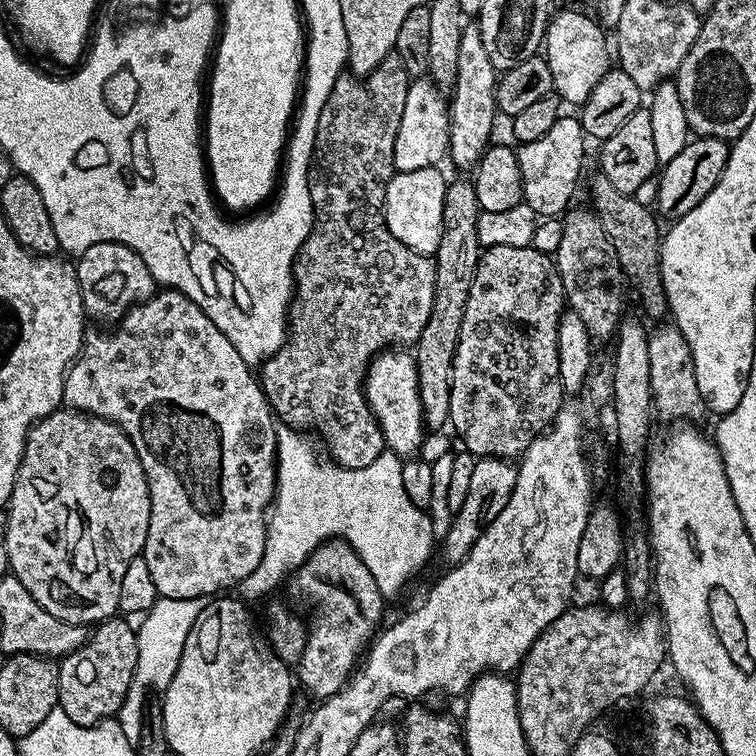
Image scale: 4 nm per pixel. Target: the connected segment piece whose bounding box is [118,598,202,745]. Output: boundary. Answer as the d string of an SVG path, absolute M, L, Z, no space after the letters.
M157 600L155 606L139 621L136 641L138 642L138 666L134 666L134 678L130 678L130 690L118 713L123 733L132 745L140 741L142 718L150 703L151 692L163 693L170 686L180 665L186 638L198 618L202 604L200 600Z

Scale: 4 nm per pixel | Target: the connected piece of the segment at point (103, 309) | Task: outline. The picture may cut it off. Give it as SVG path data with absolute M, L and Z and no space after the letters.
M94 242L85 252L79 253L77 260L80 261L75 261L74 267L84 311L91 319L92 316L96 319L93 321L115 325L135 304L144 303L157 291L158 285L150 270L146 270L146 262L142 262L130 246L118 242Z

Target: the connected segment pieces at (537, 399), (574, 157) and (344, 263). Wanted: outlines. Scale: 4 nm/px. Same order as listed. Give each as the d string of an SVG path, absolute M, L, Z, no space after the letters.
M494 246L481 251L480 261L476 267L476 277L470 282L470 290L466 298L466 306L462 314L462 326L458 334L458 346L452 359L452 381L450 382L450 428L460 435L460 440L465 444L467 451L477 458L485 456L499 456L501 458L520 458L524 451L534 442L534 438L545 431L560 413L562 401L560 396L565 395L565 390L558 379L559 350L558 330L560 316L566 311L564 287L562 278L556 269L556 261L551 255L539 252L536 246L519 248L518 246Z
M562 114L556 119L554 126L550 126L550 130L542 134L542 138L534 138L534 142L526 142L516 148L524 187L523 203L531 206L537 217L563 217L573 203L572 195L575 194L576 183L580 180L580 167L584 164L584 143L586 137L579 115Z
M395 54L387 56L369 76L358 77L351 74L342 74L334 82L334 90L330 90L330 98L326 98L326 106L322 106L322 114L318 118L318 130L316 141L312 147L312 161L308 167L308 185L310 186L310 198L312 199L312 229L302 242L302 246L296 255L296 261L292 263L292 282L294 295L290 305L290 335L287 337L284 347L280 348L276 355L271 356L268 361L259 369L258 379L260 387L264 390L264 396L268 405L272 407L273 413L281 421L292 426L304 426L309 424L312 428L320 431L324 439L323 447L328 447L327 455L335 460L343 468L365 468L378 458L381 452L385 451L386 445L384 435L378 426L374 413L368 411L368 399L364 396L364 381L368 371L368 365L372 357L391 349L393 346L412 346L422 334L422 326L432 313L434 306L434 282L436 281L436 261L431 256L423 256L398 242L394 234L384 221L384 195L390 178L394 175L392 163L394 162L394 142L398 138L398 126L402 122L402 109L406 107L406 94L410 77L406 66Z

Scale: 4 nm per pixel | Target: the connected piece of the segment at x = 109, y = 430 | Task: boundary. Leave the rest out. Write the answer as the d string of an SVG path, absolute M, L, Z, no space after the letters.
M57 410L42 418L37 424L33 424L32 429L28 431L28 441L24 444L24 457L6 505L6 515L8 518L6 554L11 575L16 576L18 582L22 582L22 586L26 586L30 598L34 598L34 602L38 602L42 610L54 614L54 618L62 622L85 626L95 626L100 621L111 620L117 615L118 593L122 590L122 578L126 575L130 562L134 562L134 558L143 553L150 526L150 490L146 482L146 474L142 470L142 462L130 438L117 424L75 410Z

